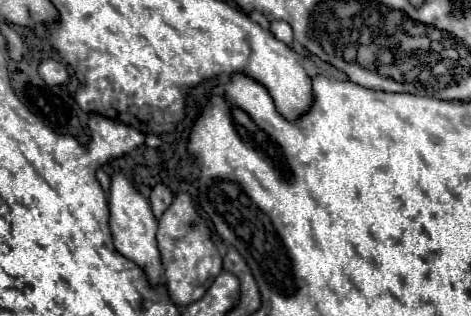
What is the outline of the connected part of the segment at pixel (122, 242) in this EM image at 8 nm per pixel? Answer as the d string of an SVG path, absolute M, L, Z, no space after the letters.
M113 174L111 186L109 186L109 228L113 234L113 244L125 258L133 260L137 266L141 266L149 278L151 284L157 284L163 276L163 264L161 254L157 250L157 218L151 212L149 200L123 176Z

